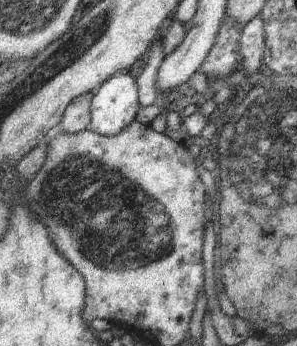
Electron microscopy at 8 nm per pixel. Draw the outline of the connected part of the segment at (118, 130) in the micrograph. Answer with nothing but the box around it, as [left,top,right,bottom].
[88,71,140,136]

